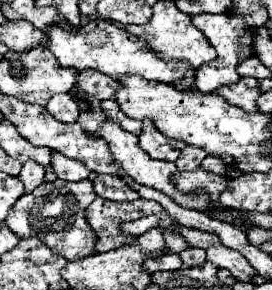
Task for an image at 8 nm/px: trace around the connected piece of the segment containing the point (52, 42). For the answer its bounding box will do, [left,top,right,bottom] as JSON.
[45,20,195,90]

